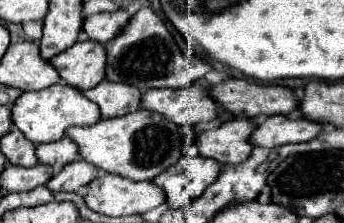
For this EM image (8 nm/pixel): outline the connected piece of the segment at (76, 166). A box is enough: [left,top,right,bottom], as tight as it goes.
[47,159,99,191]

